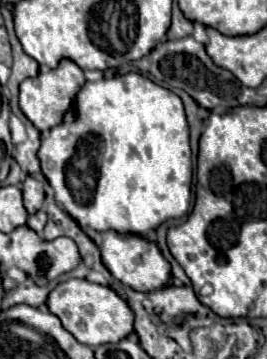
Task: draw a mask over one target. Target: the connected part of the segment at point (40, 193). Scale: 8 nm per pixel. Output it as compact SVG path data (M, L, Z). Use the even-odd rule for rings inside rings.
M27 175L27 179L23 181L23 201L25 201L25 209L33 215L41 209L43 205L43 199L45 199L45 189L43 189L43 183L37 181L35 177Z

